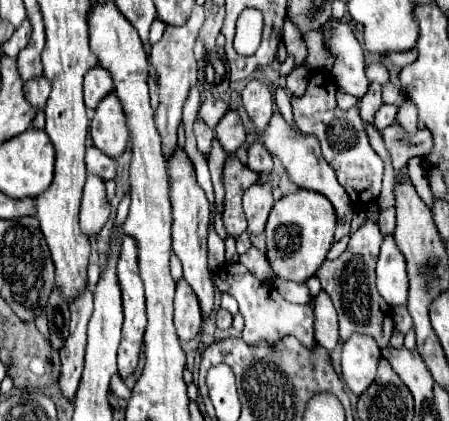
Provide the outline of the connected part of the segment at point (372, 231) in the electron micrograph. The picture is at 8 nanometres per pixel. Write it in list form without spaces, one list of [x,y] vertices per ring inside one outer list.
[[[373,220],[363,222],[363,226],[351,234],[347,250],[339,258],[323,262],[323,266],[317,270],[317,278],[321,280],[323,290],[331,296],[333,306],[339,314],[339,336],[347,340],[355,332],[369,334],[375,338],[377,346],[383,350],[389,346],[389,338],[393,334],[389,332],[391,330],[389,326],[393,322],[391,318],[387,318],[391,308],[385,304],[385,300],[379,296],[375,288],[375,264],[377,264],[381,240],[383,236],[379,232],[377,222]]]

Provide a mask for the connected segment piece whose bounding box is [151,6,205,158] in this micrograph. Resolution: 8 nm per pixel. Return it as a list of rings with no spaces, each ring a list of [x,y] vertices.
[[[195,6],[191,18],[183,26],[167,26],[163,38],[151,46],[151,64],[155,66],[159,74],[159,80],[157,80],[159,82],[159,108],[155,110],[155,118],[157,118],[157,128],[161,132],[165,158],[169,158],[169,148],[173,148],[173,140],[177,138],[177,128],[181,122],[181,108],[189,96],[189,90],[197,86],[199,82],[197,60],[195,60],[193,48],[197,44],[197,36],[201,32],[203,22],[205,22],[205,8]]]

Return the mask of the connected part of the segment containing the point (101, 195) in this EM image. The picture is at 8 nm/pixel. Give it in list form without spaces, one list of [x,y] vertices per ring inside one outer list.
[[[87,174],[85,190],[83,190],[83,202],[81,202],[81,230],[89,236],[95,238],[107,218],[109,218],[109,200],[105,196],[105,184],[99,176]]]

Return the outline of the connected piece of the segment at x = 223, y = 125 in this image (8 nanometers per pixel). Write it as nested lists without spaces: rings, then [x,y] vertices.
[[[229,110],[227,116],[221,118],[221,122],[215,128],[215,134],[217,134],[217,140],[221,142],[223,150],[229,154],[237,152],[237,148],[241,148],[245,144],[245,128],[233,110]]]

